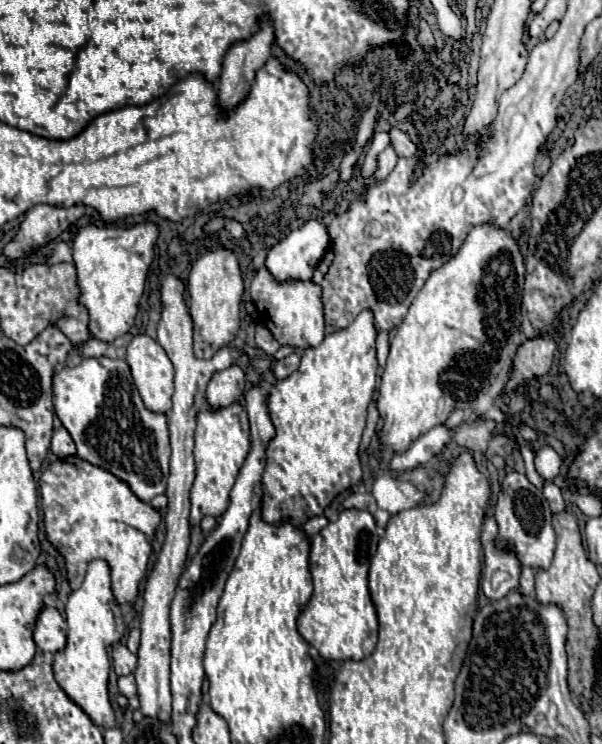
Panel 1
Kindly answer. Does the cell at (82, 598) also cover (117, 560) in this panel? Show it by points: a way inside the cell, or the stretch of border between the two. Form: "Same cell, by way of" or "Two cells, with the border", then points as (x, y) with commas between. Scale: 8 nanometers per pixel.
Two cells, with the border (73, 591), (82, 585), (88, 564), (92, 560), (101, 558), (106, 560), (108, 566), (110, 566), (112, 590), (118, 604), (121, 605)

